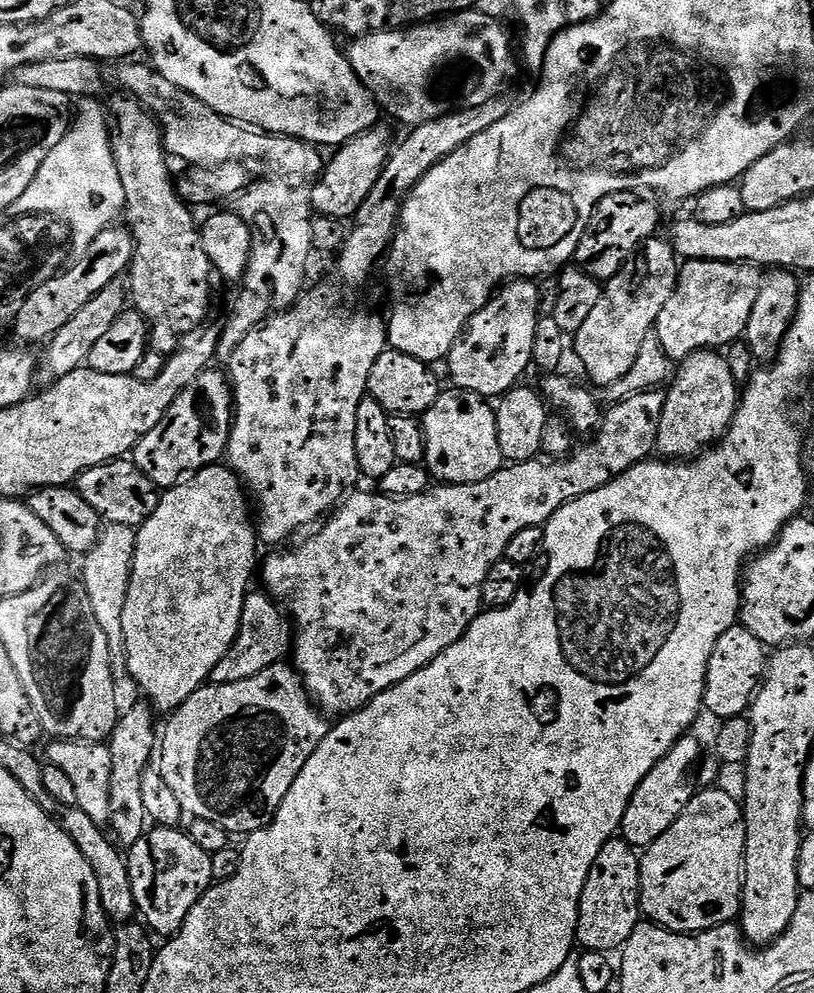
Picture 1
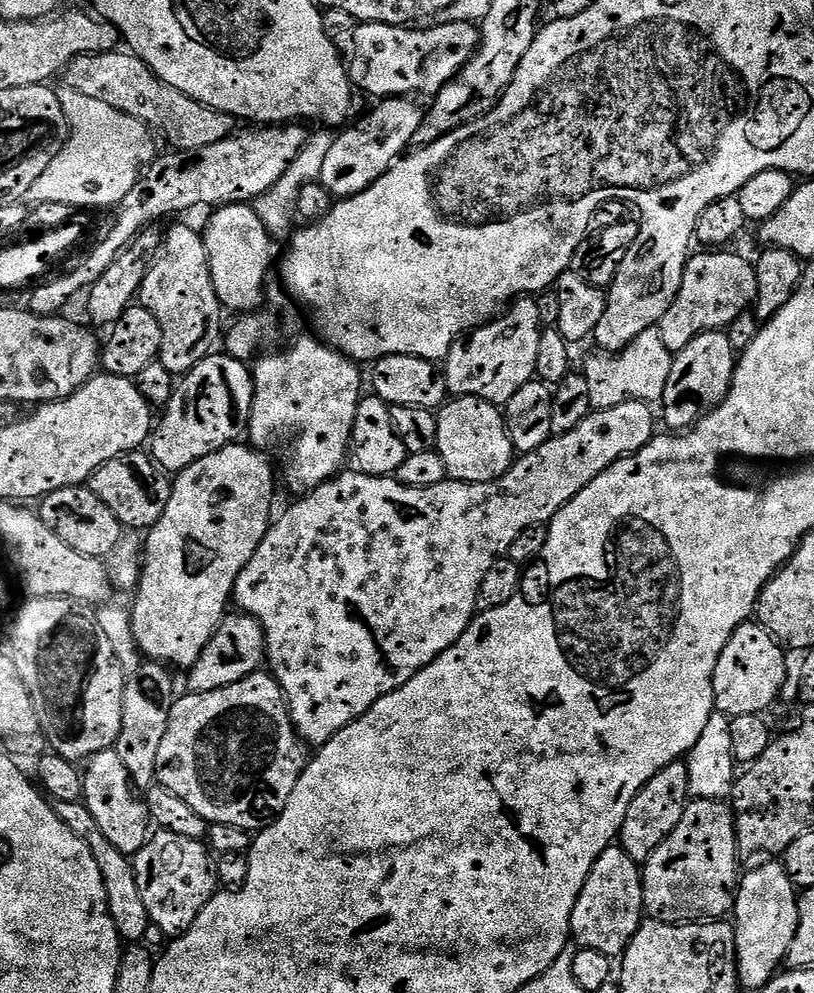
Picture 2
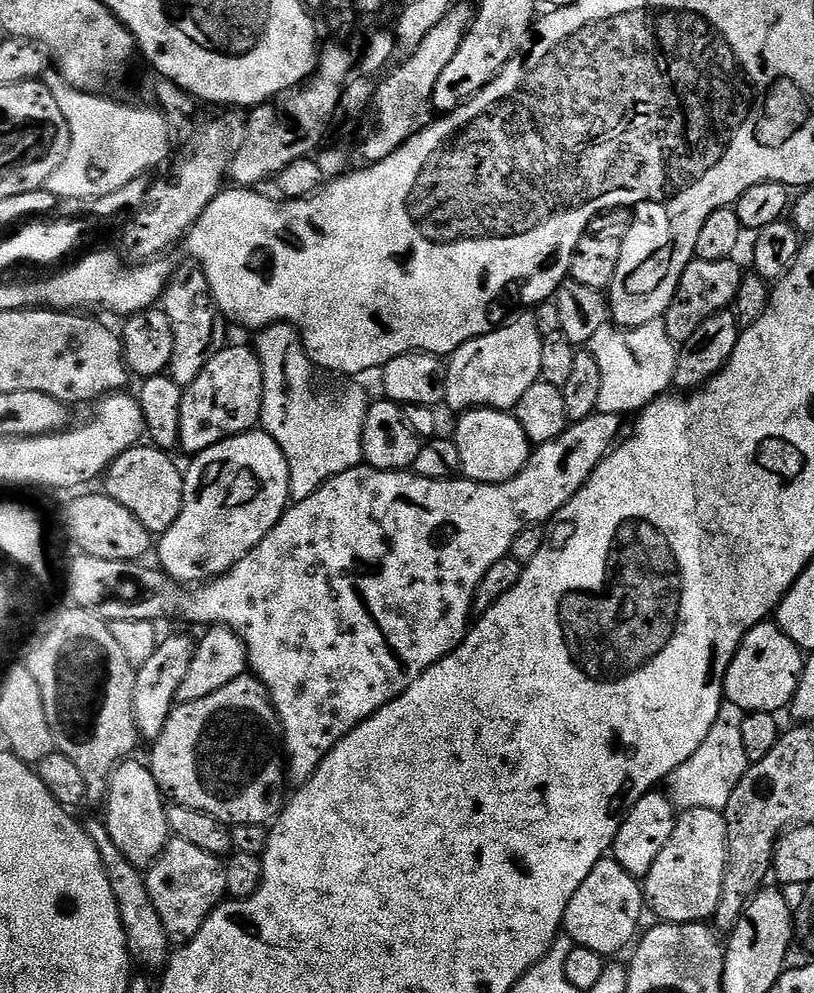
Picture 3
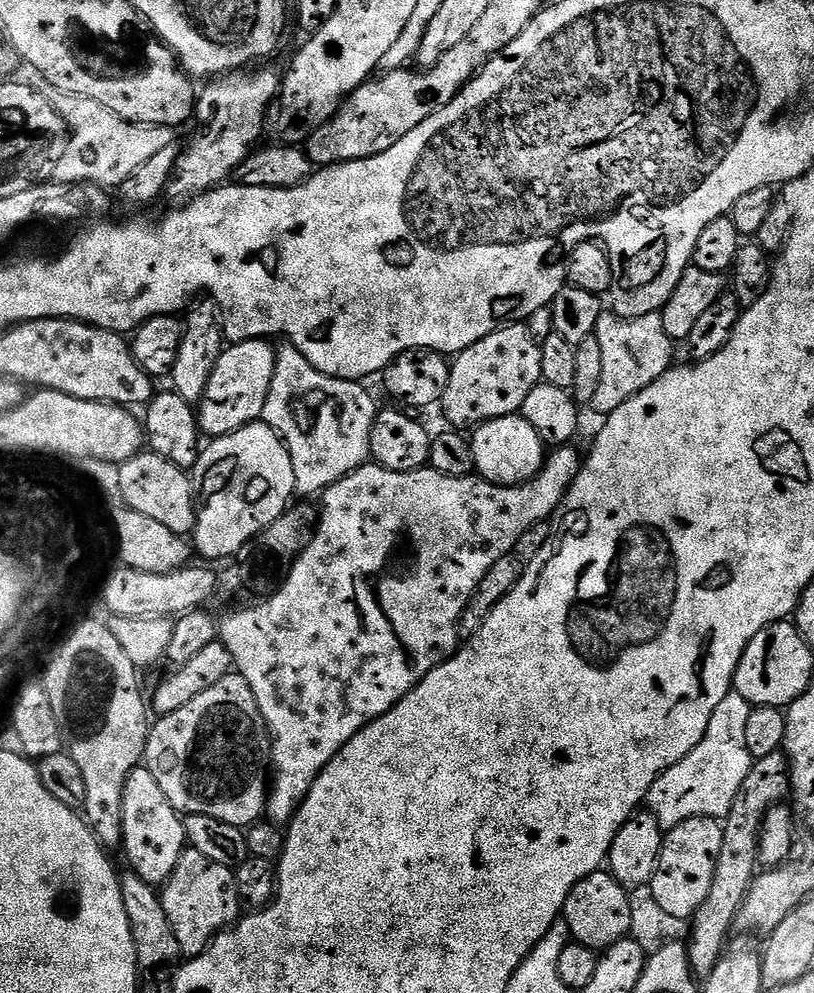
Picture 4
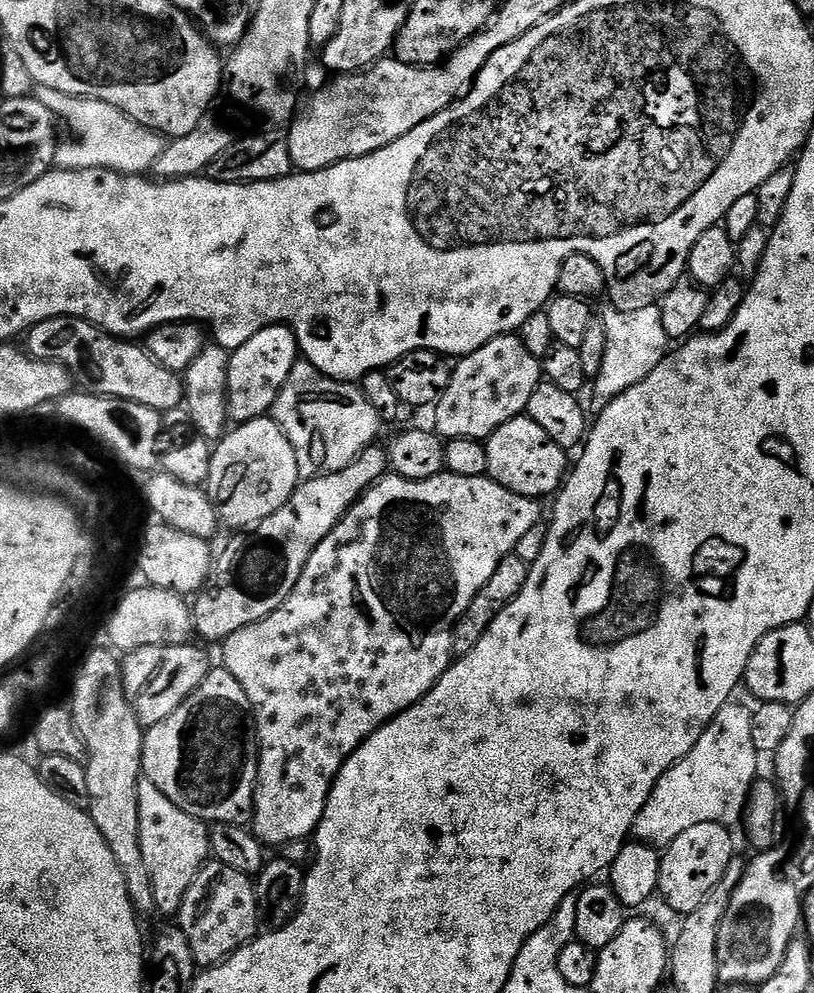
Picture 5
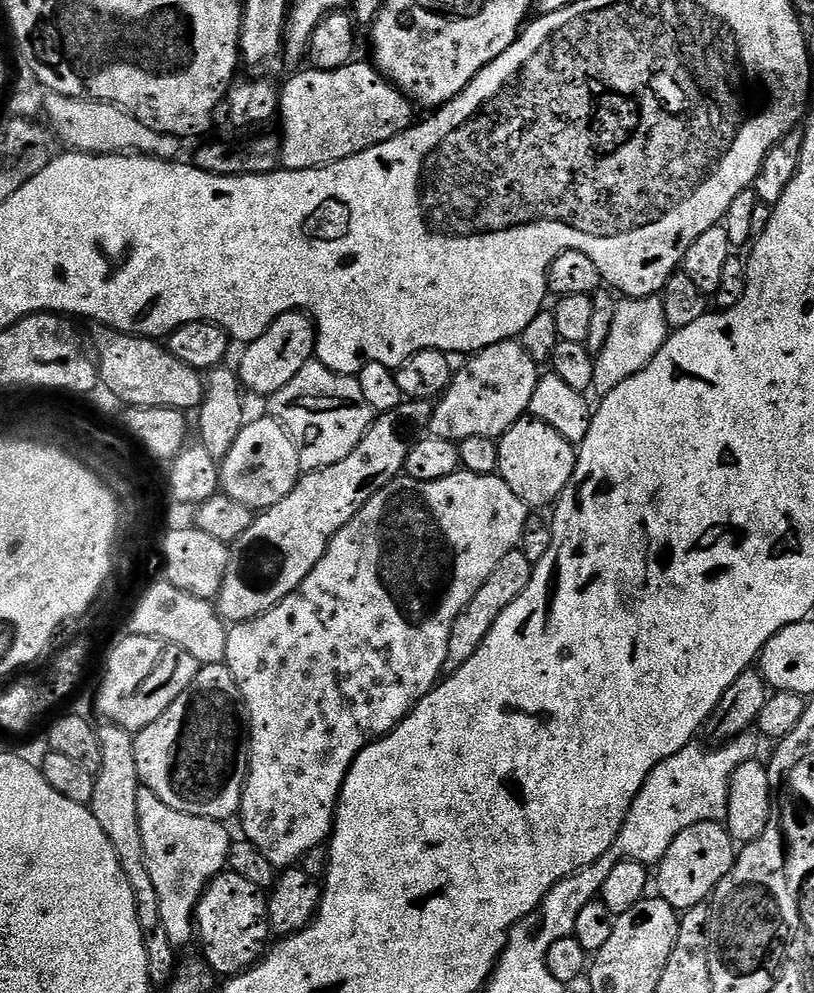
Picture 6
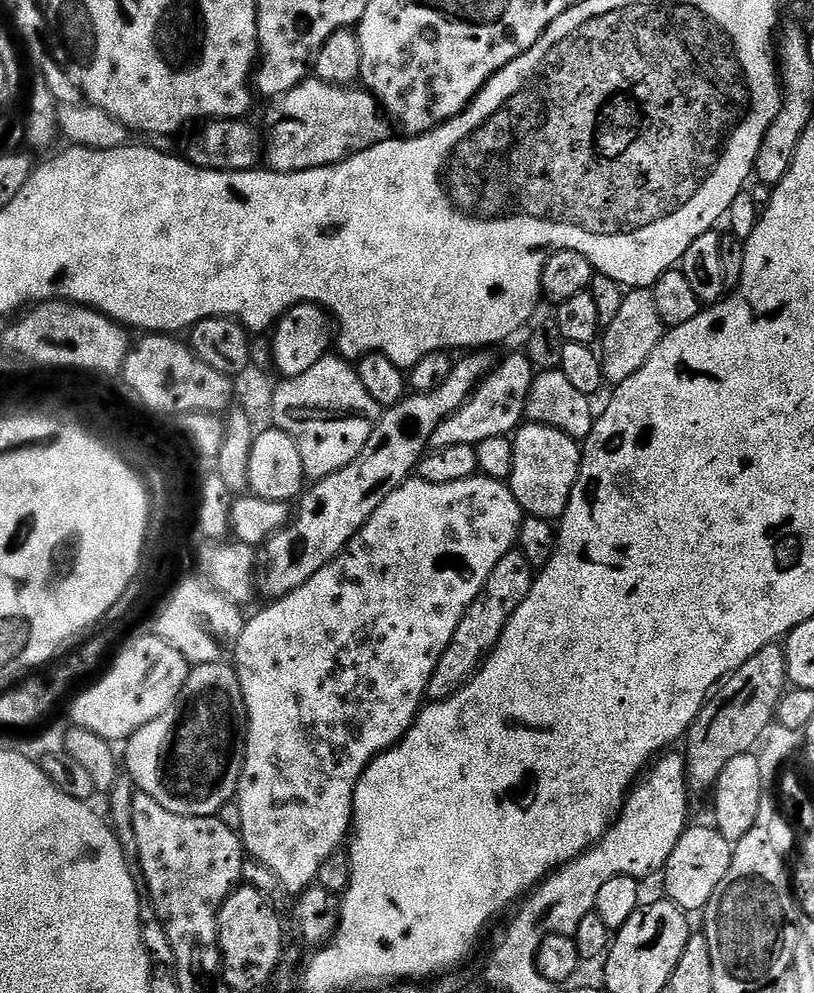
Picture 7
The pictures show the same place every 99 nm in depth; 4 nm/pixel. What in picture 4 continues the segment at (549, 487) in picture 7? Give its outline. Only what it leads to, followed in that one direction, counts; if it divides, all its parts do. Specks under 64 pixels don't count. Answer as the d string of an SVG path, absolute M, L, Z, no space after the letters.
M519 414L486 421L471 433L470 439L476 467L475 475L479 479L490 481L491 484L500 484L503 488L514 488L517 484L524 484L527 480L534 479L544 468L546 459L544 439L538 434L538 430L534 430L534 426L530 426L530 422L526 422Z

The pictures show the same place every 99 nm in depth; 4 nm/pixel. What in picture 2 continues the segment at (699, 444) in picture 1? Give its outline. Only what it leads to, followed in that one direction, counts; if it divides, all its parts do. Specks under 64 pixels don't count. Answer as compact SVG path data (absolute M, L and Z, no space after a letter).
M724 330L698 334L690 346L675 353L665 392L658 401L659 407L664 407L663 427L665 424L668 430L687 430L714 411L730 390L737 359L738 354L730 346L730 338Z

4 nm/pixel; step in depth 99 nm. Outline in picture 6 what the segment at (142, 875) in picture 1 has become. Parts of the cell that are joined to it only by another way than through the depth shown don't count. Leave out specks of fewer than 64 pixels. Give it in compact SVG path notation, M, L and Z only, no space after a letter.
M231 870L221 872L204 889L204 897L196 907L196 931L198 944L200 940L204 947L202 958L217 977L237 976L263 960L274 936L268 921L268 898L265 889Z

